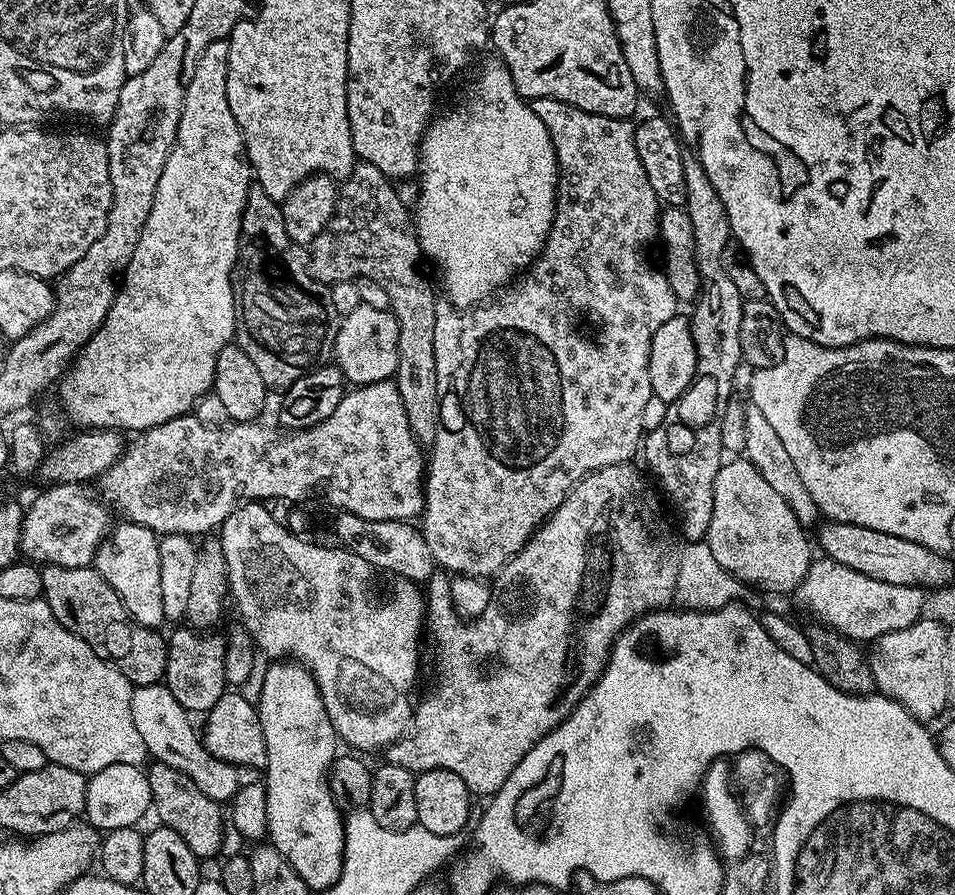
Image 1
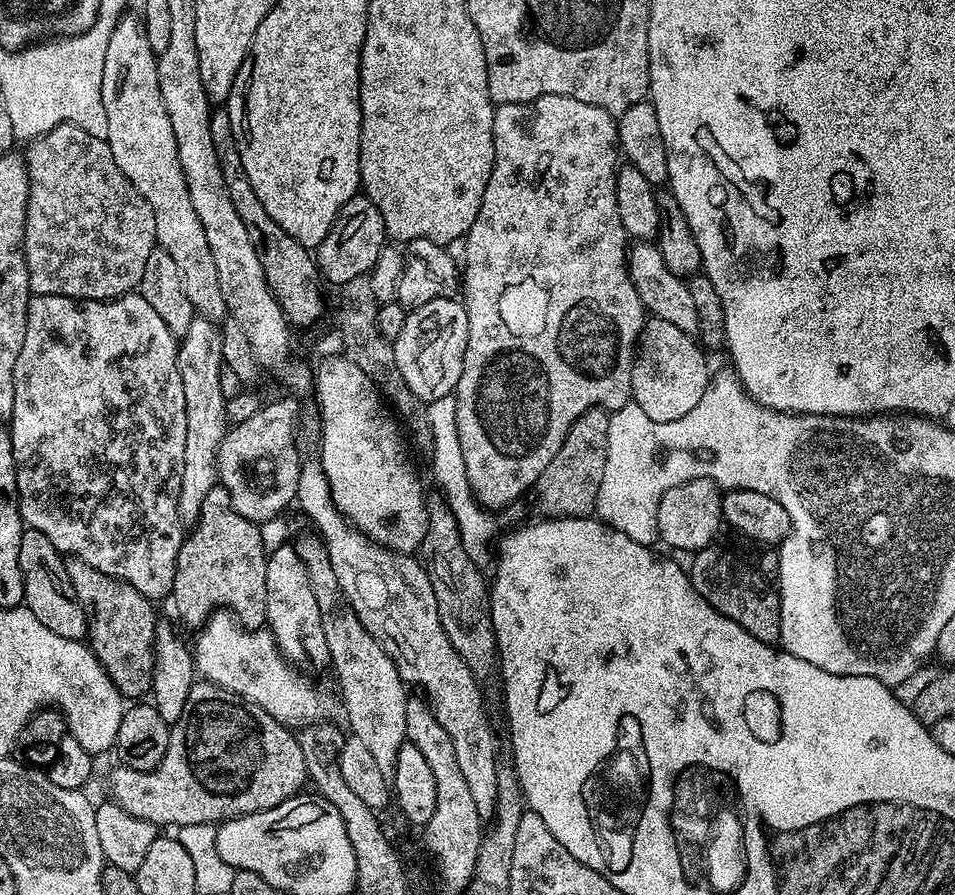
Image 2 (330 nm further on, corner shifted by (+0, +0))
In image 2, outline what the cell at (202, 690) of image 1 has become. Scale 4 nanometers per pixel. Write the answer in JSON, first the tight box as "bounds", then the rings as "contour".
{"bounds":[170,486,268,630],"contour":[[[215,486],[203,499],[201,514],[185,535],[184,545],[178,550],[174,586],[170,603],[176,607],[176,616],[191,630],[199,629],[217,610],[230,610],[245,628],[260,630],[265,627],[266,614],[266,566],[268,552],[264,548],[261,525],[250,522],[238,514],[230,494],[223,486]]]}

